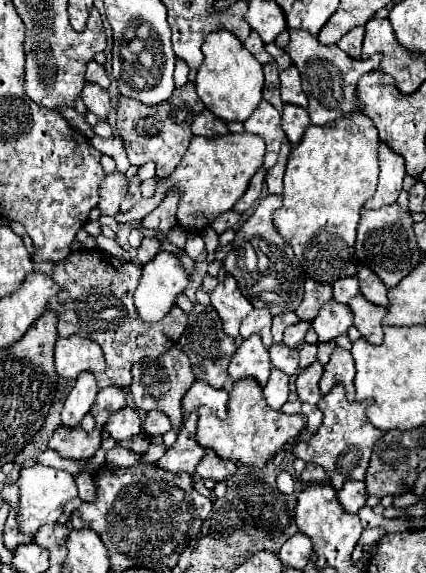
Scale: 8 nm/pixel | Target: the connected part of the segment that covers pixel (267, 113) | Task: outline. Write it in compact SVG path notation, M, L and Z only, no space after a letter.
M261 101L259 107L255 109L255 113L243 125L245 125L247 133L255 133L255 135L261 135L265 139L267 151L265 151L263 167L271 169L277 161L281 139L285 137L285 133L281 129L281 113L271 103Z

